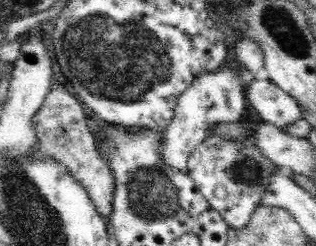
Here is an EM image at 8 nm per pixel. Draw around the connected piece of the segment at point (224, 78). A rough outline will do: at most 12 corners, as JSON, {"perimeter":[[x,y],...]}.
{"perimeter":[[241,63],[198,75],[162,133],[162,164],[188,157],[220,122],[238,122],[254,78]]}

